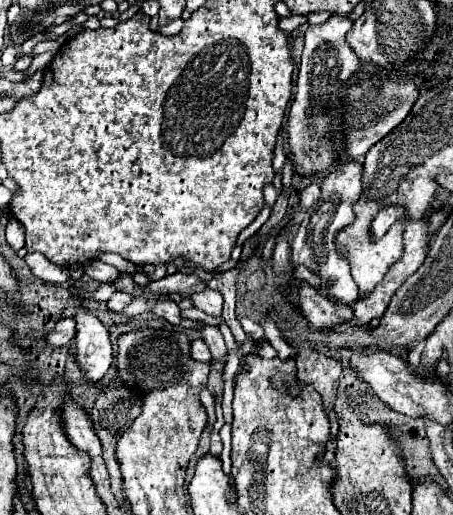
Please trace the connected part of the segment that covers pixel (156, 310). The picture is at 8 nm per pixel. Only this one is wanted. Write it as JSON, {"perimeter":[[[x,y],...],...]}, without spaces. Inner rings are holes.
{"perimeter":[[[161,300],[153,306],[153,314],[165,318],[169,324],[181,324],[181,308],[171,300]]]}

